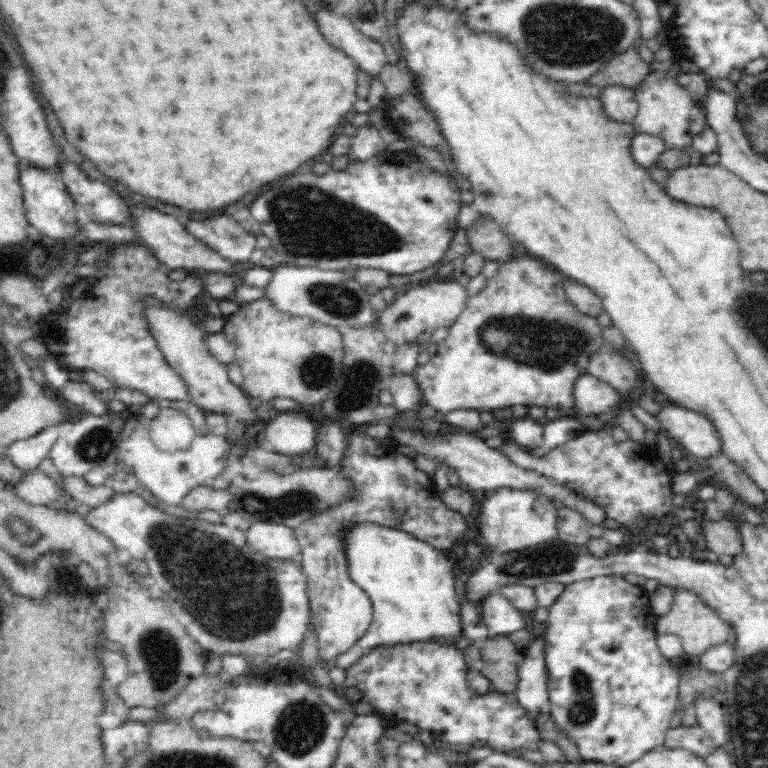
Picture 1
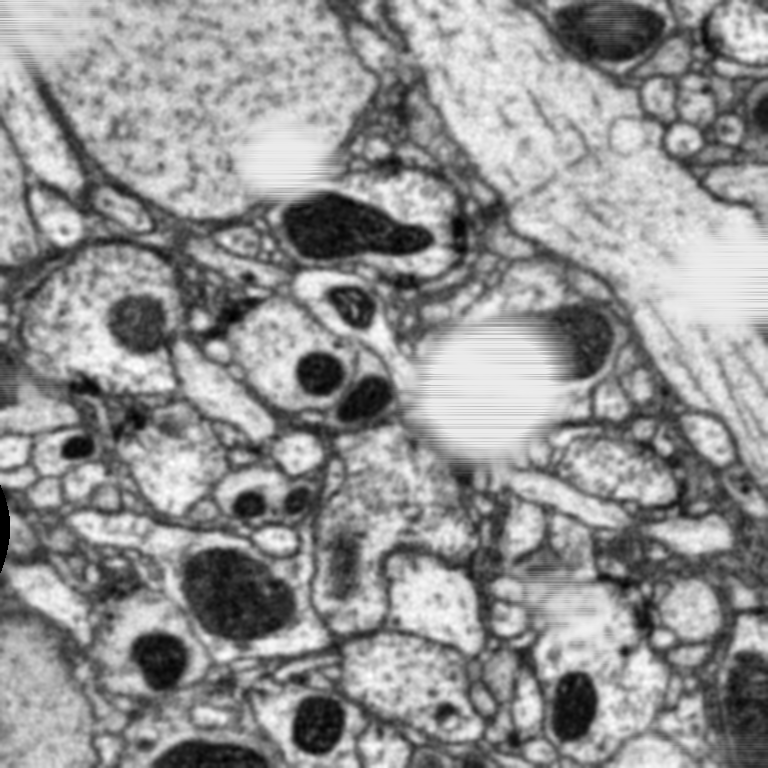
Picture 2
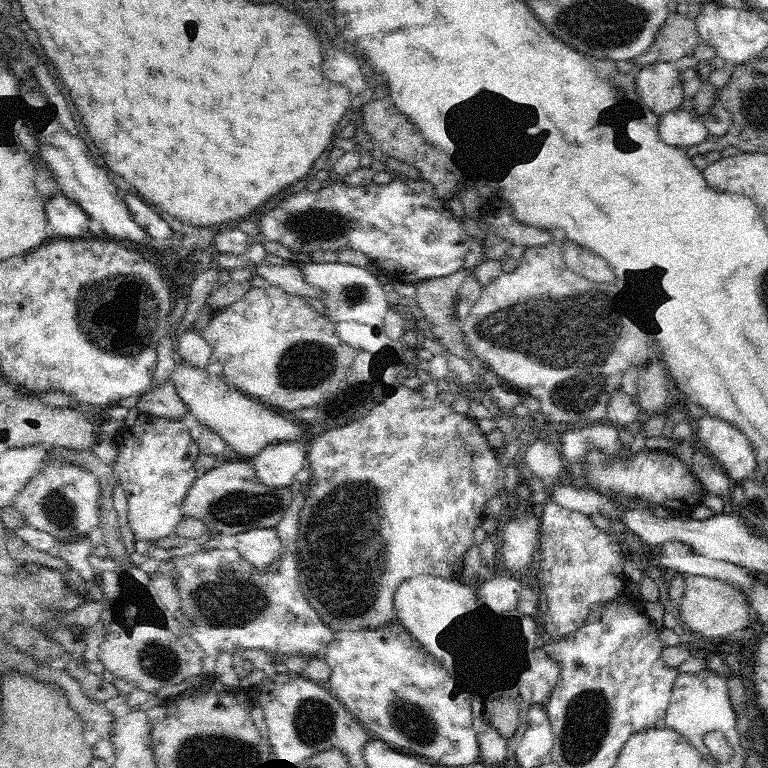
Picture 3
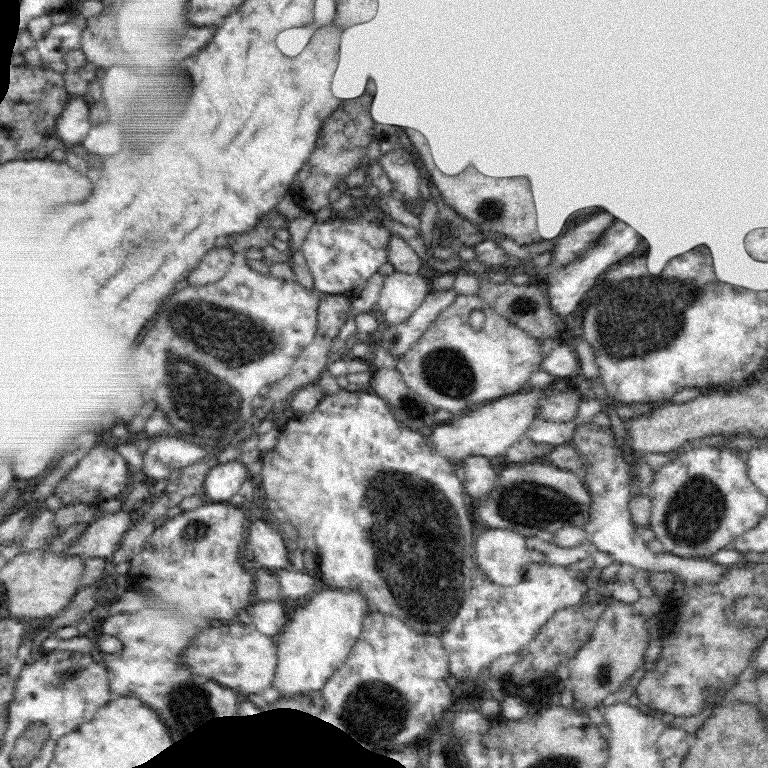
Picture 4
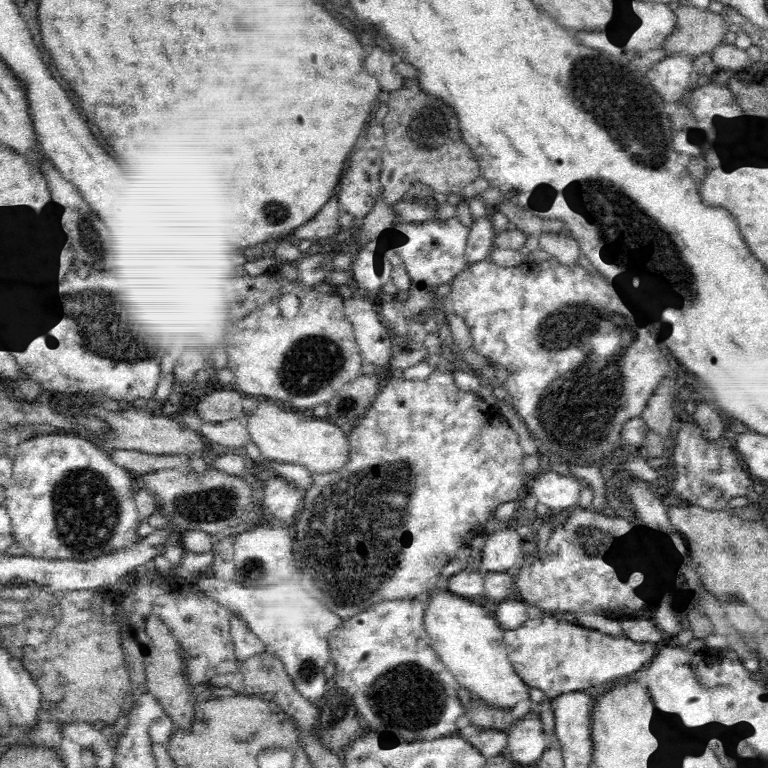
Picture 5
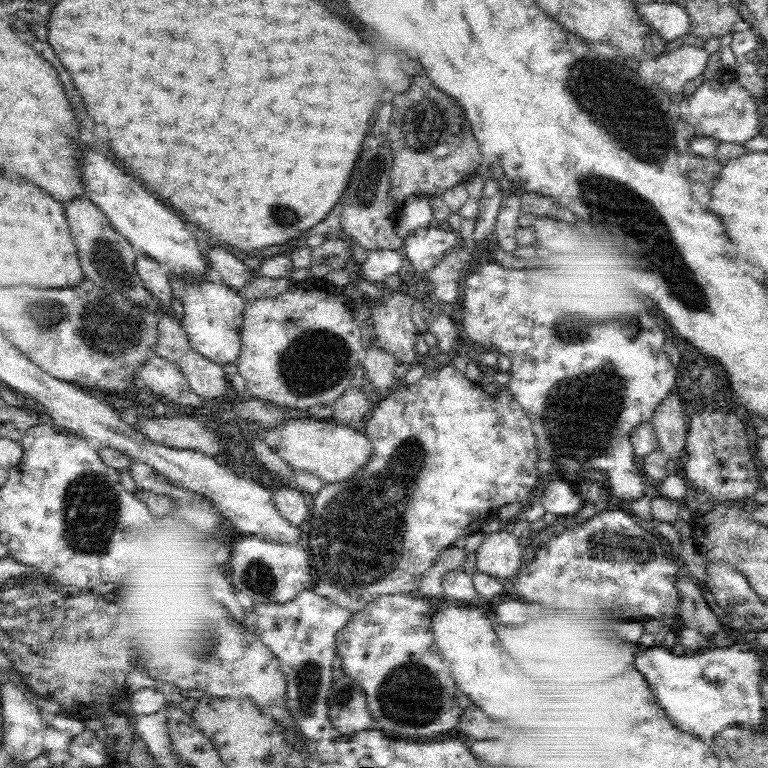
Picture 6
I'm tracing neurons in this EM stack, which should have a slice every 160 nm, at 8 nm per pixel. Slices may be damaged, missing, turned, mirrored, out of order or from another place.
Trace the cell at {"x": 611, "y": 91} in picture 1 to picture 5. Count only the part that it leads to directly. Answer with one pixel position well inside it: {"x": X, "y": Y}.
{"x": 671, "y": 77}

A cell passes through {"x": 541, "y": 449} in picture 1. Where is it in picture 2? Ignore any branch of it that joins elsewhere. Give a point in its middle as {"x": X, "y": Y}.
{"x": 560, "y": 438}

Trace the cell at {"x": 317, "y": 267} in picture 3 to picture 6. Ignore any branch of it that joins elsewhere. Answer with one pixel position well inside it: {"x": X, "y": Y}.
{"x": 379, "y": 265}

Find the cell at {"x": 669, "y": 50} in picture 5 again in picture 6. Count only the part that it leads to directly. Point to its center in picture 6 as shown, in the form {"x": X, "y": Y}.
{"x": 708, "y": 18}

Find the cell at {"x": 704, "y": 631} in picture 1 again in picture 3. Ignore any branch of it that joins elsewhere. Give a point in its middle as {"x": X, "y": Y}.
{"x": 710, "y": 606}

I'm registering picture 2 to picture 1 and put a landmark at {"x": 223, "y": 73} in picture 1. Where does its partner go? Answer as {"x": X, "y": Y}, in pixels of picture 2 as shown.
{"x": 229, "y": 70}

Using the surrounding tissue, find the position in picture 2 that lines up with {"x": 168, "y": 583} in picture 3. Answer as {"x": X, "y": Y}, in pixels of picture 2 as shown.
{"x": 177, "y": 579}

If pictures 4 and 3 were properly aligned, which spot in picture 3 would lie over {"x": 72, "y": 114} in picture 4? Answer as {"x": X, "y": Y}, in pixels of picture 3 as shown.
{"x": 727, "y": 106}

